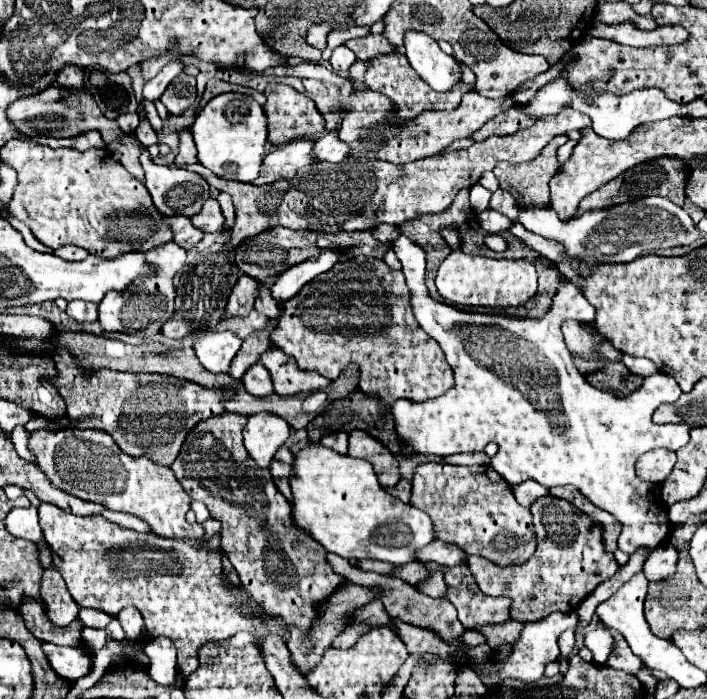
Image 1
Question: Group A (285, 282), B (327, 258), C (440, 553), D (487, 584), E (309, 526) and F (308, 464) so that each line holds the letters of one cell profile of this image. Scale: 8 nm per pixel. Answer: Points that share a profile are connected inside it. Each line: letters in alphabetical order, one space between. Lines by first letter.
A B
C
D
E F

